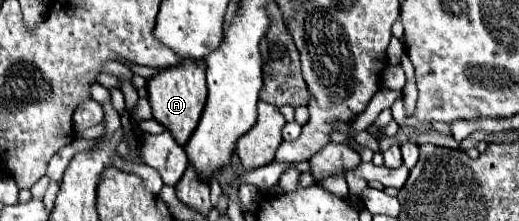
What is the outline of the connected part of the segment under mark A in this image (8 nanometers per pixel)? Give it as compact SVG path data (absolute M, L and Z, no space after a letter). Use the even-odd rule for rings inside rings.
M183 61L177 67L169 67L155 77L149 79L147 83L149 91L149 103L153 109L153 117L173 135L173 139L179 145L185 145L191 133L195 131L199 117L205 107L207 99L207 83L205 83L205 69L199 67L195 61Z

